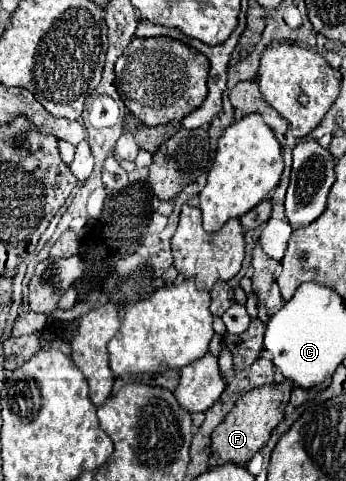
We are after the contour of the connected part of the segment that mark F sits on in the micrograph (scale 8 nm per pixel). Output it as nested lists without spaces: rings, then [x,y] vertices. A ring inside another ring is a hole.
[[[283,381],[283,383],[257,387],[245,395],[241,395],[237,399],[235,407],[225,417],[225,421],[211,435],[211,451],[213,451],[213,457],[217,459],[217,465],[225,465],[225,463],[247,465],[251,461],[251,457],[257,451],[261,451],[261,447],[265,447],[265,443],[271,437],[271,431],[283,421],[291,391],[293,391],[293,383]]]

